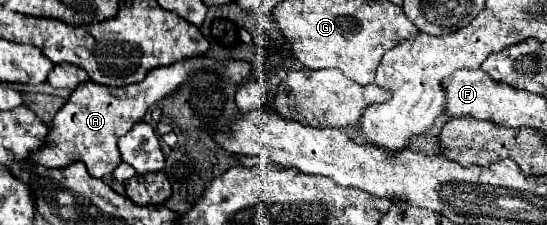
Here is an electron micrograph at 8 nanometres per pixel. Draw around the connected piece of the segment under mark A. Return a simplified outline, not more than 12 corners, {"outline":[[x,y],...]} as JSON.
{"outline":[[184,59],[144,81],[78,85],[32,161],[82,161],[96,179],[118,165],[118,139],[194,71],[242,83],[252,65]]}

